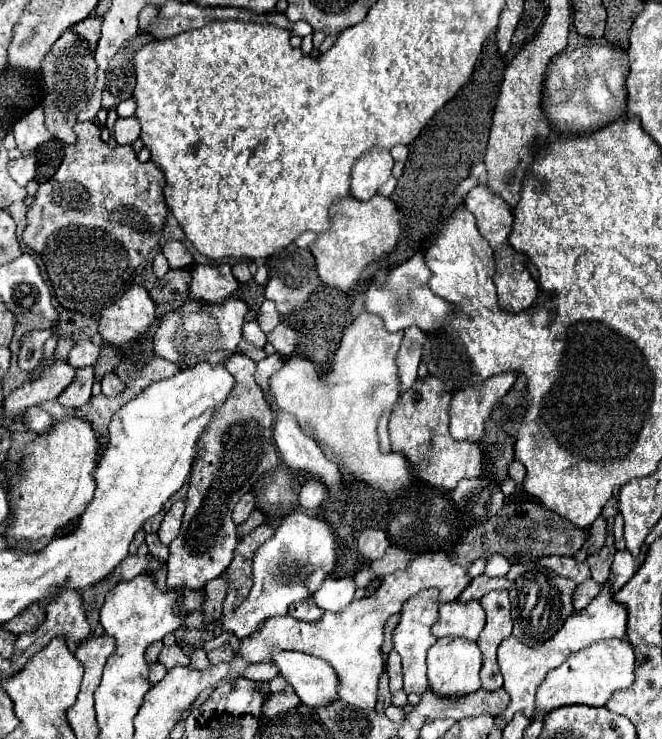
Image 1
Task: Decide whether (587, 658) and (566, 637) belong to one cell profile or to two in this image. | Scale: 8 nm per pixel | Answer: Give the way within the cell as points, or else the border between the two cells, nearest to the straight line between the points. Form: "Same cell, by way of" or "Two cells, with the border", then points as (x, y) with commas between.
Two cells, with the border (535, 712), (538, 687), (544, 682), (546, 675), (552, 669), (560, 667), (572, 653), (580, 652), (582, 649), (598, 641), (625, 638)

